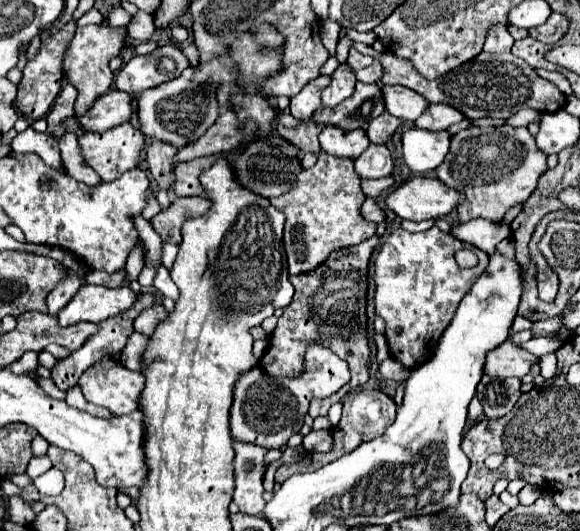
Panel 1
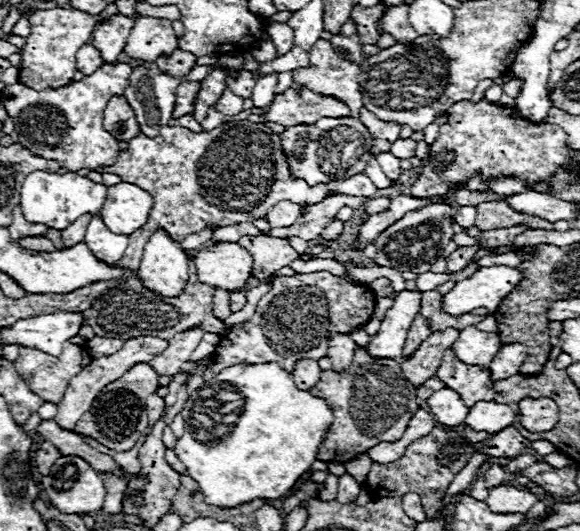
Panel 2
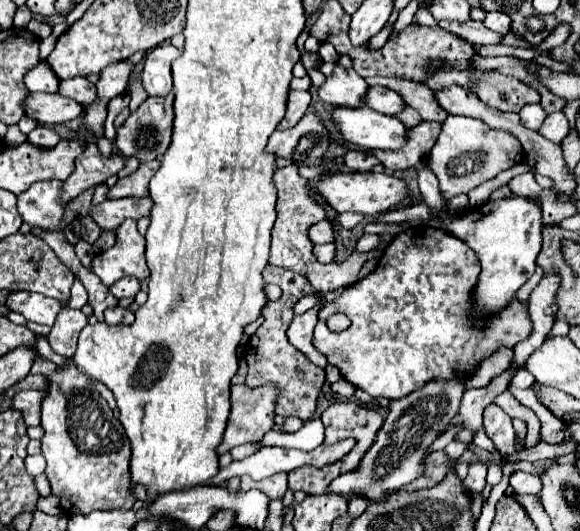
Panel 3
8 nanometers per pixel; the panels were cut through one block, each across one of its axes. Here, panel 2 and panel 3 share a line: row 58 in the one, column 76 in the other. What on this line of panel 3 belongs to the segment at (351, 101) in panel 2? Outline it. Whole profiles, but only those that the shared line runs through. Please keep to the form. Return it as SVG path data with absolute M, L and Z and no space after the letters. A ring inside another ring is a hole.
M66 306L56 316L56 322L48 334L48 342L52 350L60 356L74 356L78 334L88 324L88 317L81 311L73 311Z

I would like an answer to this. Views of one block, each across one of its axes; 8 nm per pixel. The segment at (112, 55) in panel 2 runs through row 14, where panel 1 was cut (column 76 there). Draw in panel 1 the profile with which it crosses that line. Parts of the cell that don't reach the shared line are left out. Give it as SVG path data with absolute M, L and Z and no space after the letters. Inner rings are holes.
M108 90L84 116L76 116L78 126L84 132L104 132L132 116L132 96L120 90Z

